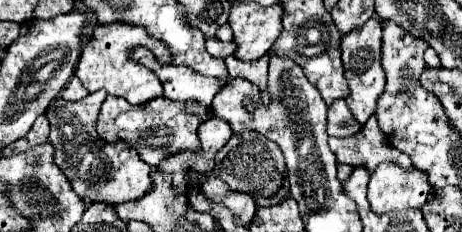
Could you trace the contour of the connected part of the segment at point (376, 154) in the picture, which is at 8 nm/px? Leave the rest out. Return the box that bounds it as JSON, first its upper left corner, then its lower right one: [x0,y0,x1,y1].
[328,116,412,172]

